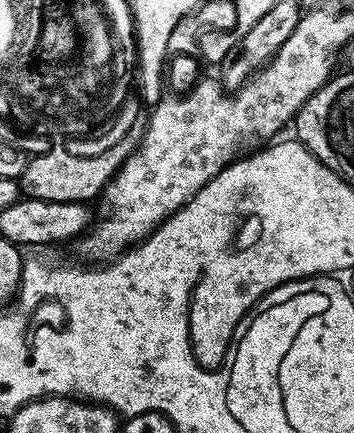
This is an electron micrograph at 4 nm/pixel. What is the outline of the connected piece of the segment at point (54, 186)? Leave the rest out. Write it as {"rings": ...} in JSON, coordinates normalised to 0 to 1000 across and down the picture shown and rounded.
{"rings":[[[373,291],[319,337],[282,346],[274,356],[212,356],[203,346],[178,346],[150,335],[130,351],[88,358],[62,397],[54,425],[76,455],[144,467],[234,467],[240,471],[280,460],[294,427],[345,388],[345,379],[384,346],[384,335],[407,312],[407,291]]]}

